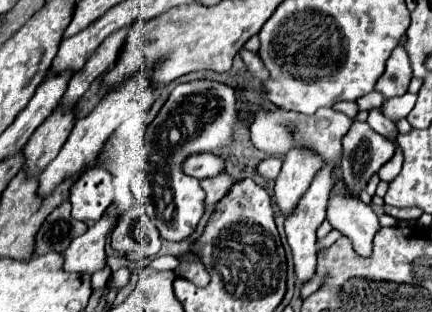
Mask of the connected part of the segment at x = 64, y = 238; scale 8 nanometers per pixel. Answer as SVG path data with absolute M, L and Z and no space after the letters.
M61 203L53 213L47 215L39 233L35 235L35 255L45 255L49 251L65 251L67 245L83 235L87 225L71 217L71 203Z

